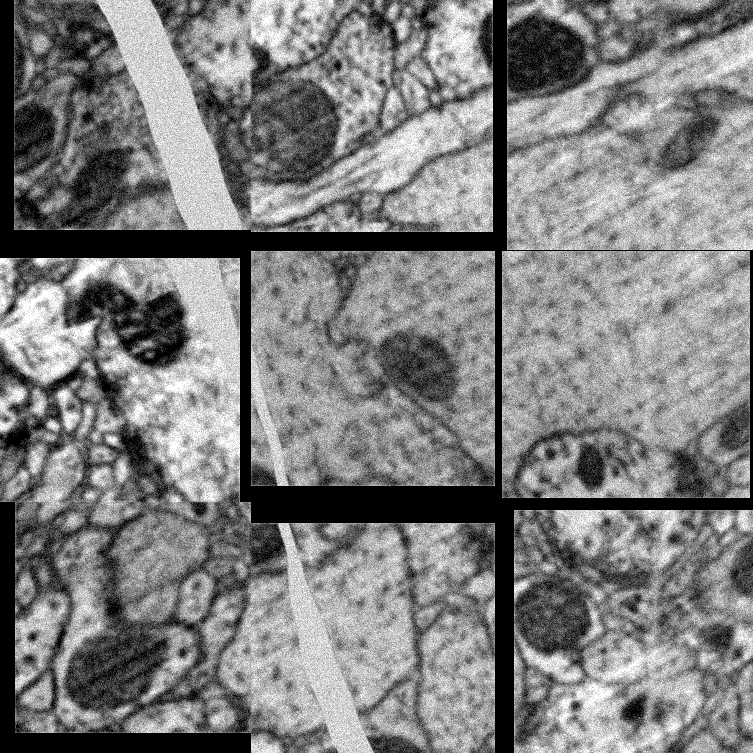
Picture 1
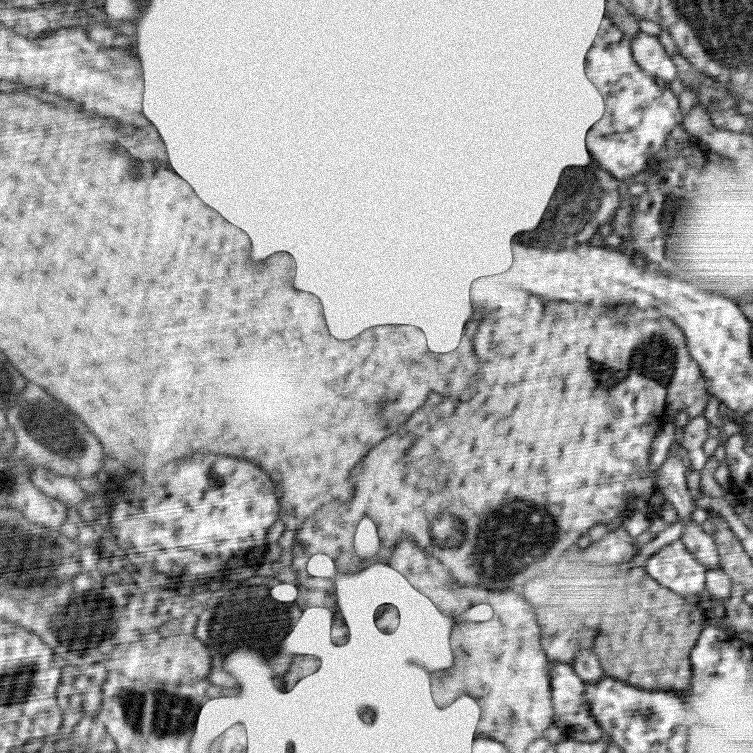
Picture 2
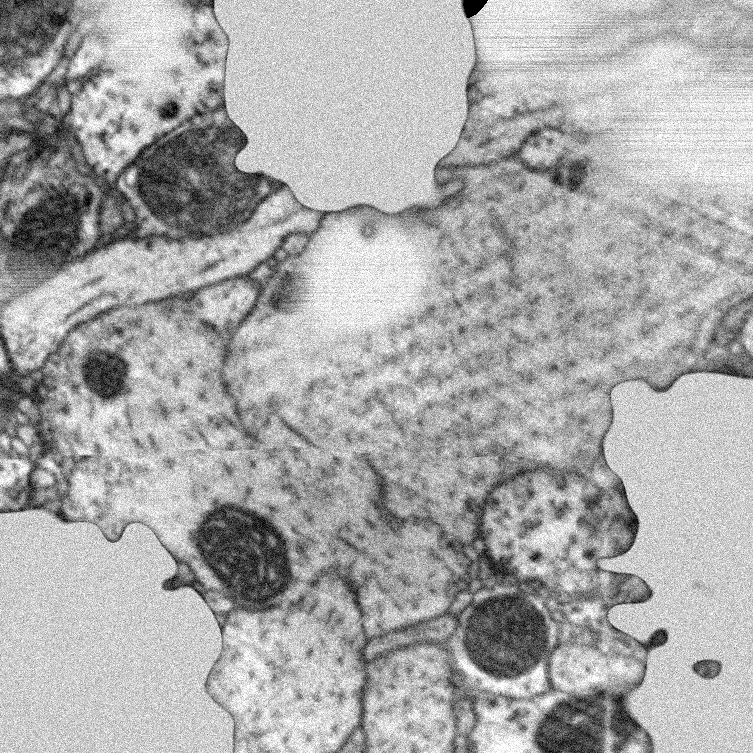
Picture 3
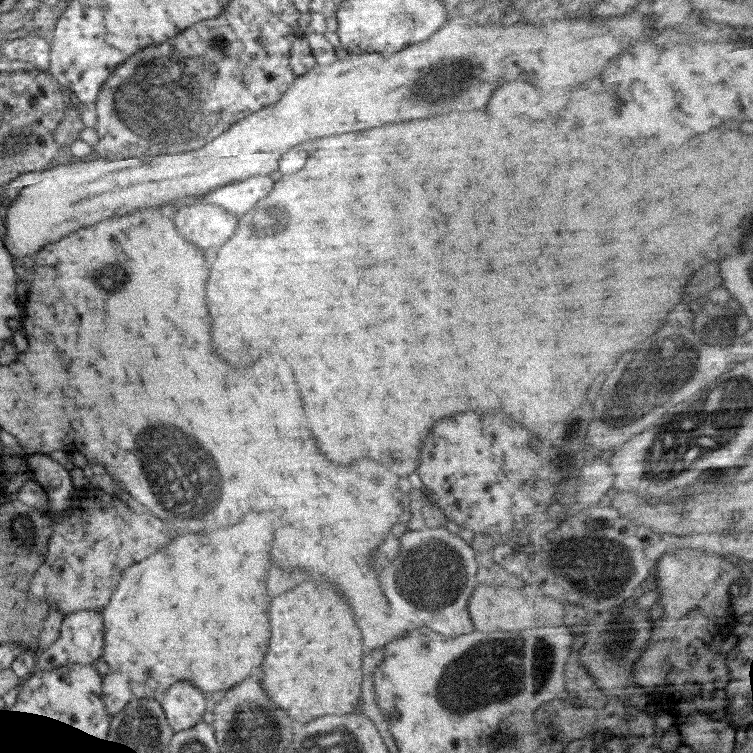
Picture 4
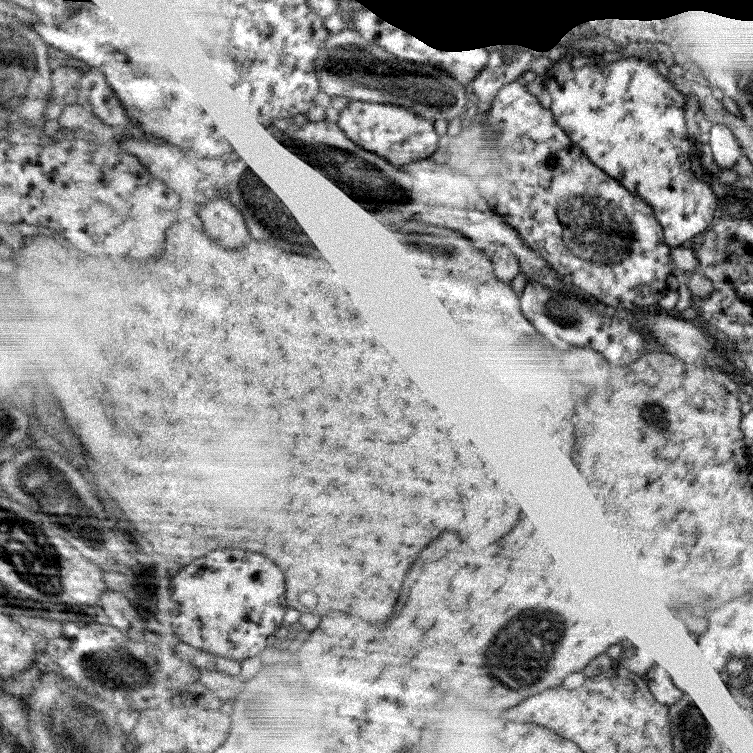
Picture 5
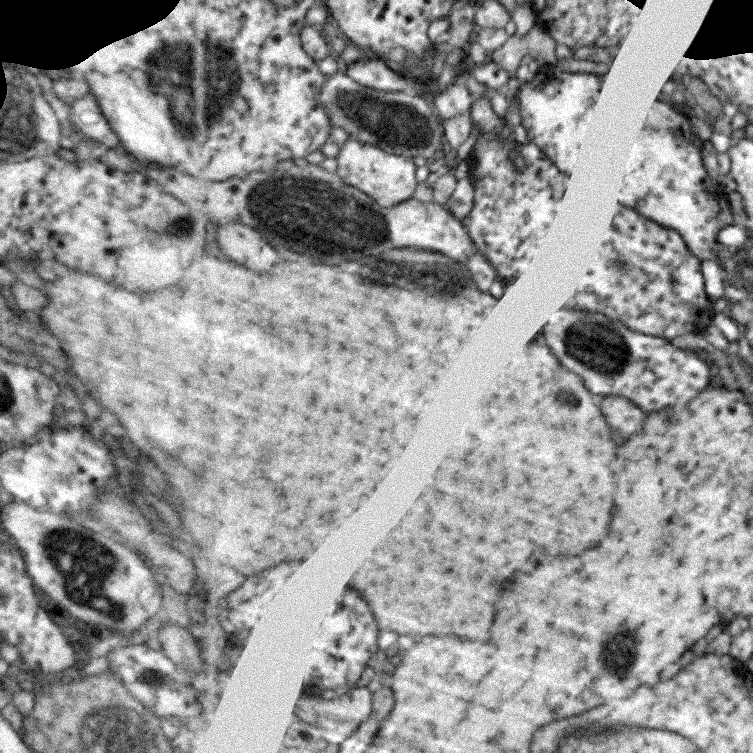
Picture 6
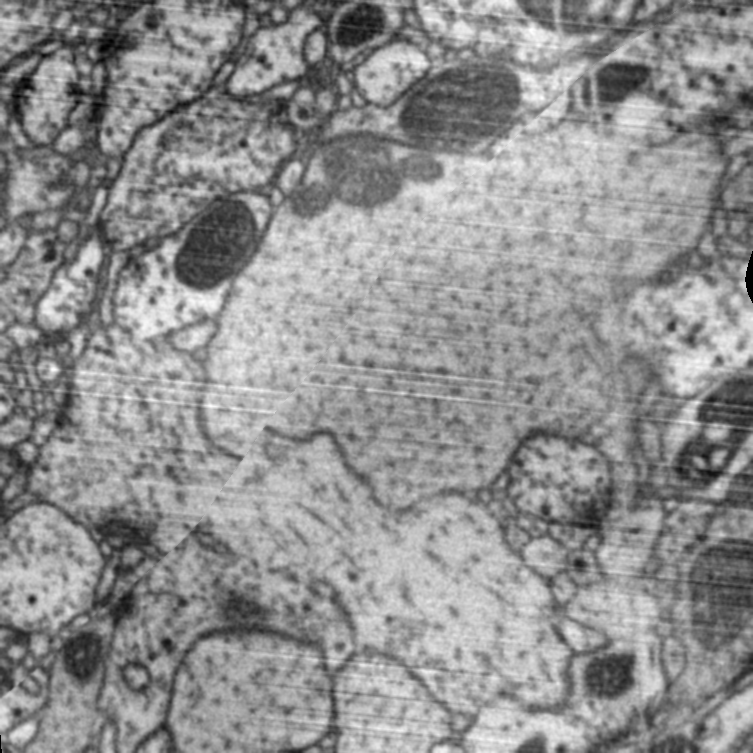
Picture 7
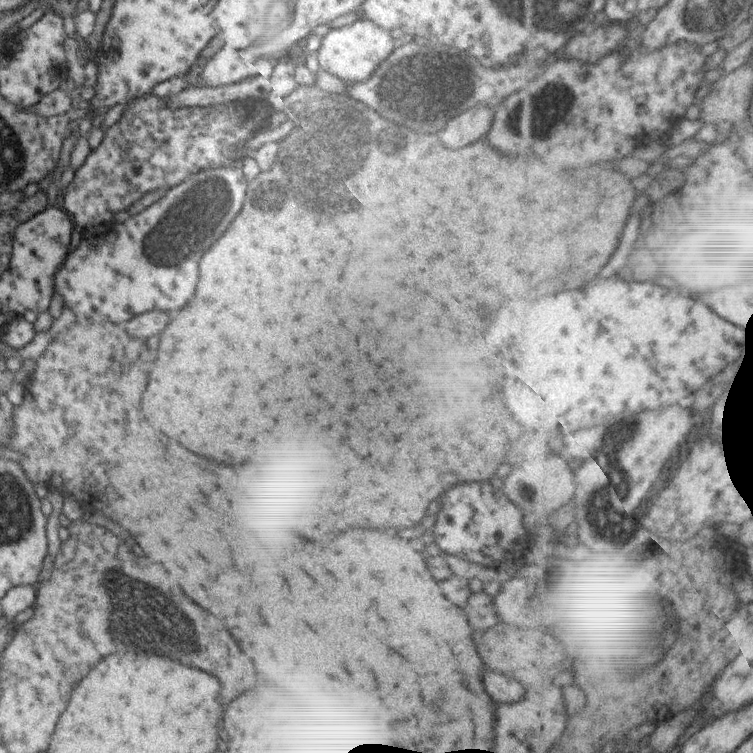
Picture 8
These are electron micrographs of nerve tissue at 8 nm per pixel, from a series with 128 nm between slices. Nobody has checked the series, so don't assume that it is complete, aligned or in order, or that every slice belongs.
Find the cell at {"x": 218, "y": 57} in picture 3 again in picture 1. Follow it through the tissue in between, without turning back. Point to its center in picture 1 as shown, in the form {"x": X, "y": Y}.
{"x": 264, "y": 11}

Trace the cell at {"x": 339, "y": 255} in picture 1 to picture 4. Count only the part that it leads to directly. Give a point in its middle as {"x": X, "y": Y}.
{"x": 202, "y": 226}

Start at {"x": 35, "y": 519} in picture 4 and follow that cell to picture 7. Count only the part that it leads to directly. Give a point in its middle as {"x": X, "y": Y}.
{"x": 69, "y": 721}

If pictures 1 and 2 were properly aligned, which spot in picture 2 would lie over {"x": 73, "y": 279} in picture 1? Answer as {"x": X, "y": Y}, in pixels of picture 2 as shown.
{"x": 687, "y": 305}

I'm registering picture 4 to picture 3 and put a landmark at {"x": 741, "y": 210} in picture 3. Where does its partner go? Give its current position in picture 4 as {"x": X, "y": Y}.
{"x": 745, "y": 165}

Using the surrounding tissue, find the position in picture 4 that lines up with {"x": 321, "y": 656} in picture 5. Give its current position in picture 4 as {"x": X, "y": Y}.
{"x": 380, "y": 514}

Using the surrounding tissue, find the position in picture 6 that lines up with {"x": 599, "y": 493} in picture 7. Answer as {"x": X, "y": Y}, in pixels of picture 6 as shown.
{"x": 236, "y": 633}

